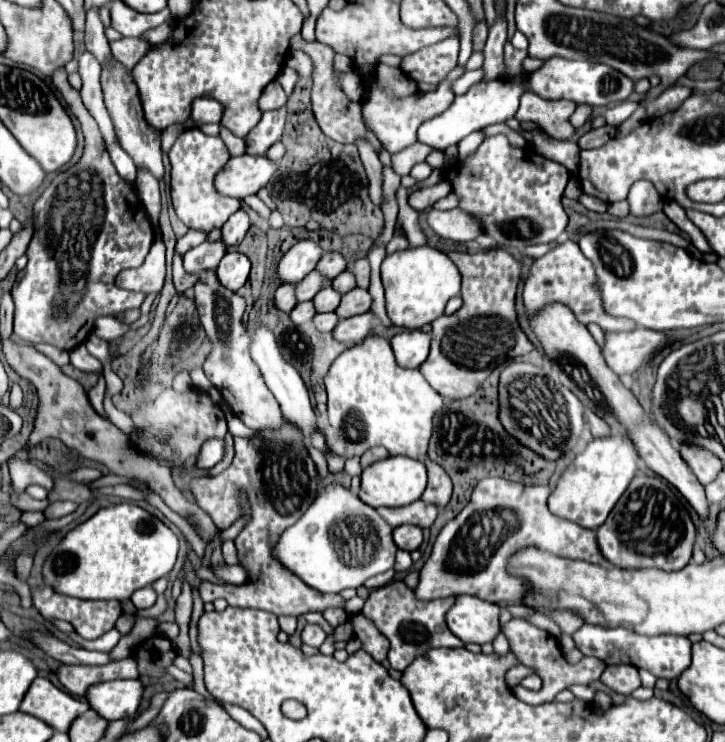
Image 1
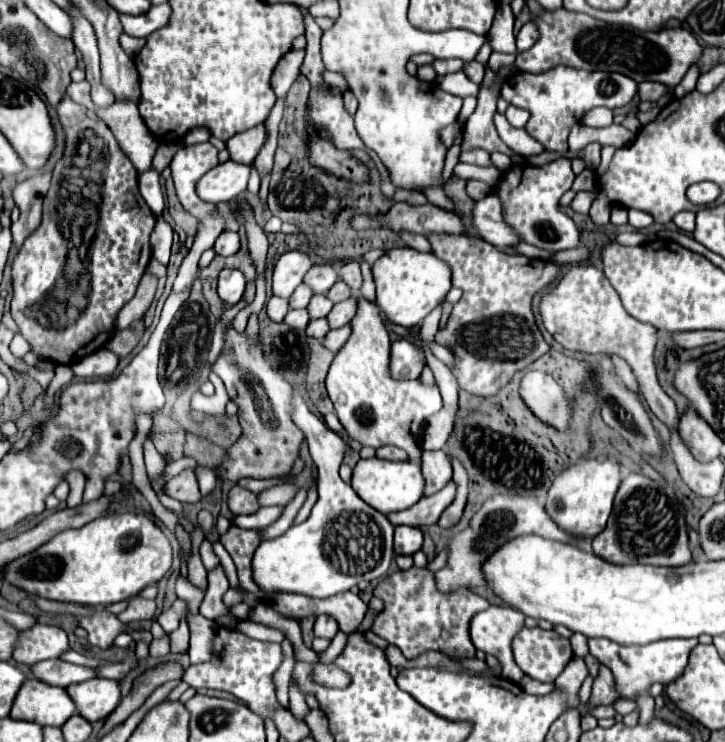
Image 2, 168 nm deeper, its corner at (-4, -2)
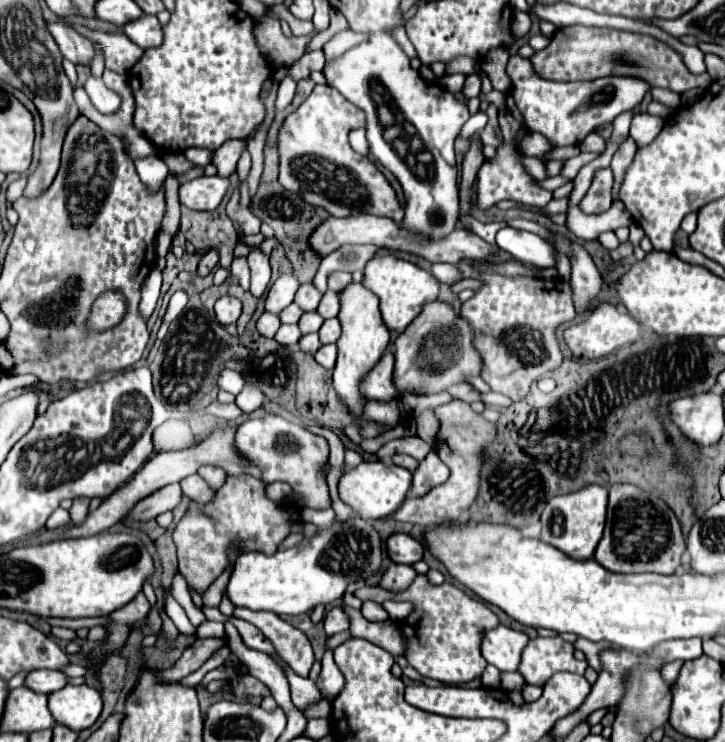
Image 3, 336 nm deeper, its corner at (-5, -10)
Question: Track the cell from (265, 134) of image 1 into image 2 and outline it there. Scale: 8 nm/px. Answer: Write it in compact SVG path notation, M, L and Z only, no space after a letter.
M258 125L240 135L234 135L226 143L226 147L230 151L230 159L238 161L238 163L254 163L256 155L260 153L262 145L266 143L266 139L268 139L266 125Z

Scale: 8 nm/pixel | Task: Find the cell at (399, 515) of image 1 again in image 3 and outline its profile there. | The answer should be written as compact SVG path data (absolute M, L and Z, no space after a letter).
M451 399L445 405L439 405L433 409L435 417L439 419L439 433L437 433L437 455L441 461L449 467L451 475L445 483L429 491L427 495L419 499L405 499L403 505L397 509L393 517L397 521L417 523L427 529L433 529L445 521L455 521L467 515L467 509L477 497L479 481L481 481L481 469L483 469L483 453L497 437L497 425L483 419L479 413L471 409L469 403L461 399Z

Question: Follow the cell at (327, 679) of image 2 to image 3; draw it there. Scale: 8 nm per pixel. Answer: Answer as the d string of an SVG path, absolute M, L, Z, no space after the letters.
M326 650L323 655L323 661L321 661L323 669L321 669L321 675L319 675L319 691L325 699L331 699L331 697L337 697L345 685L345 679L341 675L341 671L337 669L333 658L333 651Z

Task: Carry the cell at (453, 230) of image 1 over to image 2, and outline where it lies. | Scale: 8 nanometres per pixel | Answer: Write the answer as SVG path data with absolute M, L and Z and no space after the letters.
M488 195L474 203L472 225L482 241L496 247L516 245L520 241L516 235L512 235L512 231L508 231L508 225L500 215L500 199L496 199L496 195Z

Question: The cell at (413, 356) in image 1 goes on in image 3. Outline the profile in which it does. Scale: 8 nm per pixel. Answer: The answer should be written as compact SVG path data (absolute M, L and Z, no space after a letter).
M385 353L381 361L369 371L363 381L361 389L367 399L375 401L391 401L397 395L397 389L393 387L393 355Z

